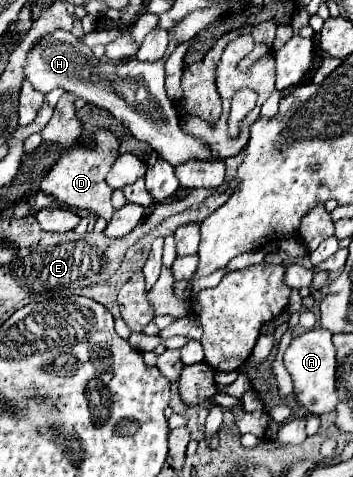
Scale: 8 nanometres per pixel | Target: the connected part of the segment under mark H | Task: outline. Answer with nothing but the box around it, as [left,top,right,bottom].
[24,30,212,166]

